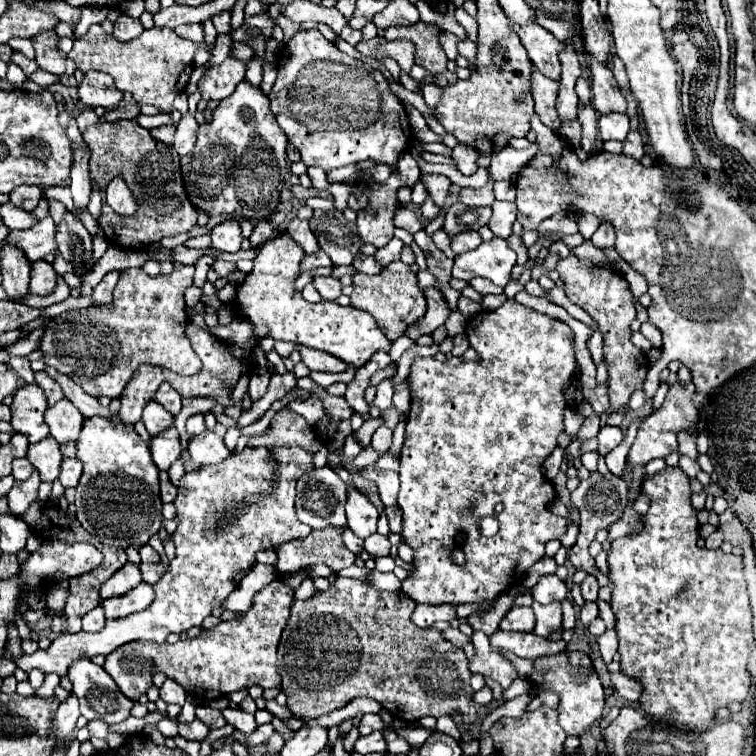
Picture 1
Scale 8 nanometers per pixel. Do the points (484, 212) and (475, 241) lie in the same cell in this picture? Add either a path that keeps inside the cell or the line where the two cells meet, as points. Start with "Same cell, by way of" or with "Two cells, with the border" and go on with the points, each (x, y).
Two cells, with the border (450, 240), (452, 240), (454, 236), (461, 234), (463, 231), (478, 230)

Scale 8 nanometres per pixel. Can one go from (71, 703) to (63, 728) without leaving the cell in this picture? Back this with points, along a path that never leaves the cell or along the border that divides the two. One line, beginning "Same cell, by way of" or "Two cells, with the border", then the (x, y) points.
Same cell, by way of (62, 715)

